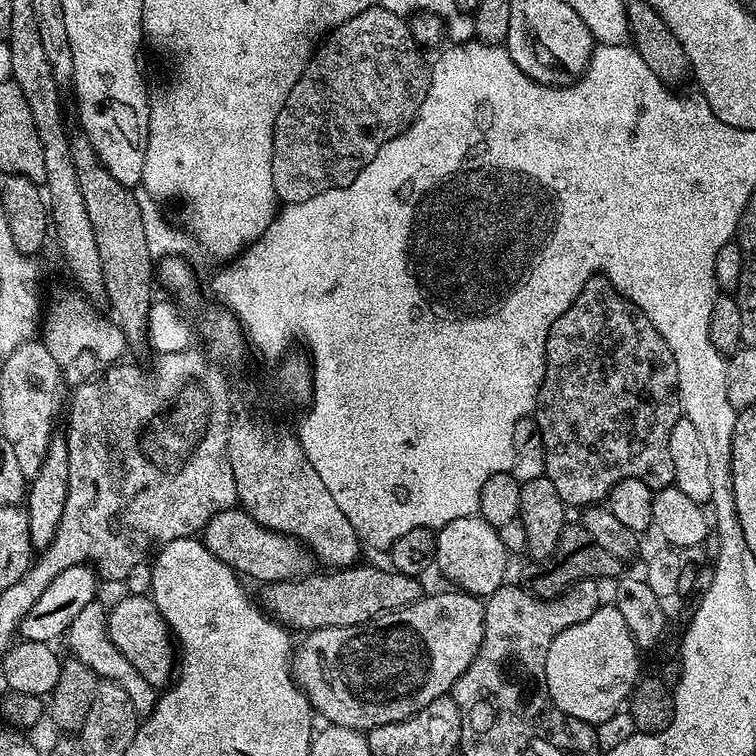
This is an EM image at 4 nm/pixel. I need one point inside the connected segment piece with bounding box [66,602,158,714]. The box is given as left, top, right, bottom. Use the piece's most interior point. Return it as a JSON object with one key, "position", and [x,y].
{"position":[89,642]}

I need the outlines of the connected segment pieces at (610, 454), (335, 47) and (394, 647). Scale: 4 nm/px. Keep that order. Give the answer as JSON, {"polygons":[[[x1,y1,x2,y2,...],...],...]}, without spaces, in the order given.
{"polygons":[[[595,275,584,283,584,288,572,300,571,306,558,317,550,326,550,334,546,338,546,366,544,377,540,383,540,393,536,399,534,419,540,428,541,442,544,447,544,472,550,482,554,482,554,490,558,490,558,498,562,498,565,505,583,510,589,506,599,505,607,501,608,492,618,482,626,478,638,478,646,482,653,490,675,485,674,462,670,459,670,430,674,430,674,422,682,419,680,410,680,383,678,382,678,366,674,362,674,354,670,354,670,346,658,334,654,322,642,314,632,305,632,301,625,298,614,285,602,275]],[[385,8,362,10,362,14,354,14,354,18,327,33,298,82,294,82,274,126,272,169,274,190,281,205,306,202,314,194,344,188,372,161,382,145,397,140,416,121,432,77,429,61,424,61,420,51,421,45,412,36,409,21]],[[450,590,452,592,440,592,437,596,425,594,421,596,418,602,414,602,405,608,399,608,393,612,384,612,378,618,374,618,365,624,358,626,342,626,341,628,323,628,322,630,314,630,307,633,303,637,304,640,295,645,292,653,292,679,296,681,297,686,304,691,306,698,312,703,312,711,317,717,320,716,324,722,328,724,337,724,338,726,346,726,353,728,362,733,378,726,386,726,394,722,402,722,406,718,410,718,414,714,418,714,418,710,422,710,426,706,430,706,430,702,434,702,440,696,449,695,452,687,458,682,461,674,468,669,470,662,474,662,474,658,478,654,478,650,482,646,482,638,484,637,483,614,485,601,481,597,473,596,468,592,461,590]]]}

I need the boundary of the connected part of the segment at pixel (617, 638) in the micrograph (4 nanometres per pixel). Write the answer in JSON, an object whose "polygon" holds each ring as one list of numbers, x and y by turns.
{"polygon":[[604,602,590,618,562,630,546,653,546,686,552,704,570,718,597,726,625,707,641,679,641,649,636,647,615,603]]}

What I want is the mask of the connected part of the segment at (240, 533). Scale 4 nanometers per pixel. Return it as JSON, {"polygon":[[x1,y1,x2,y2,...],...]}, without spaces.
{"polygon":[[239,506,219,512,205,526,203,535,206,550,210,550,214,558,226,562,226,566,230,566,241,577,249,576,252,580,260,580,261,585,299,580,313,571,314,557,305,544,301,544,293,536,284,536,281,532,262,526]]}

